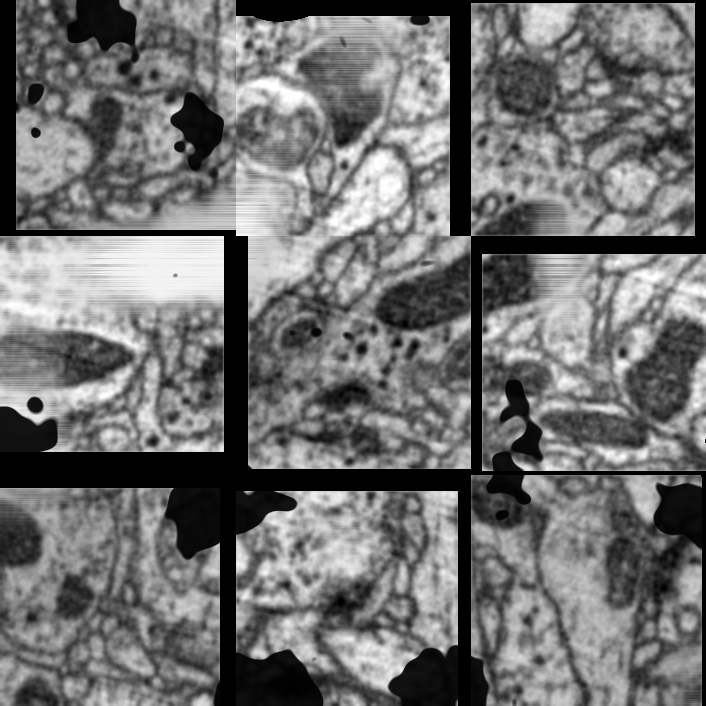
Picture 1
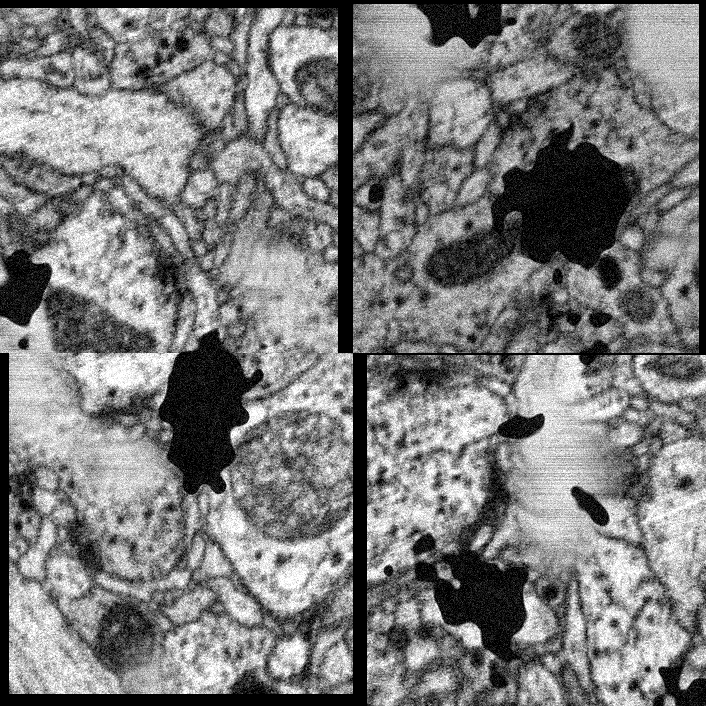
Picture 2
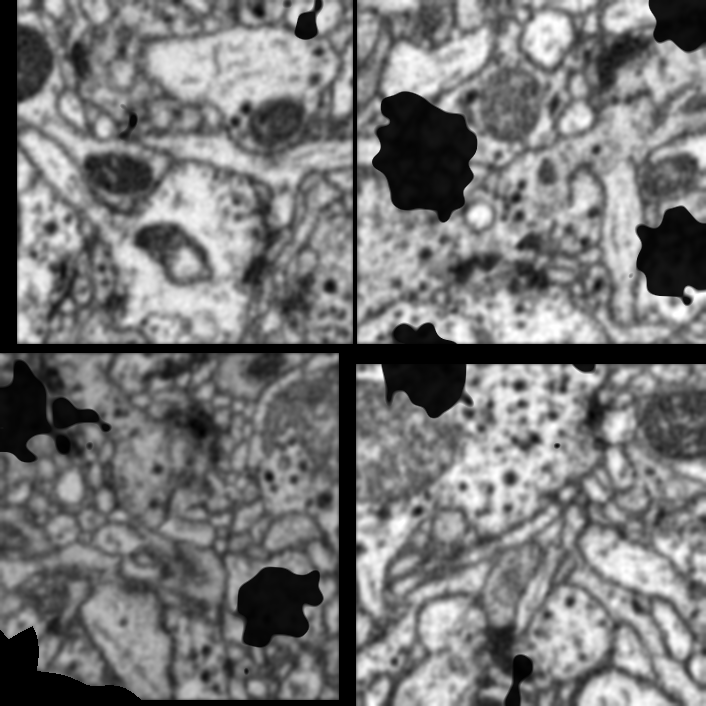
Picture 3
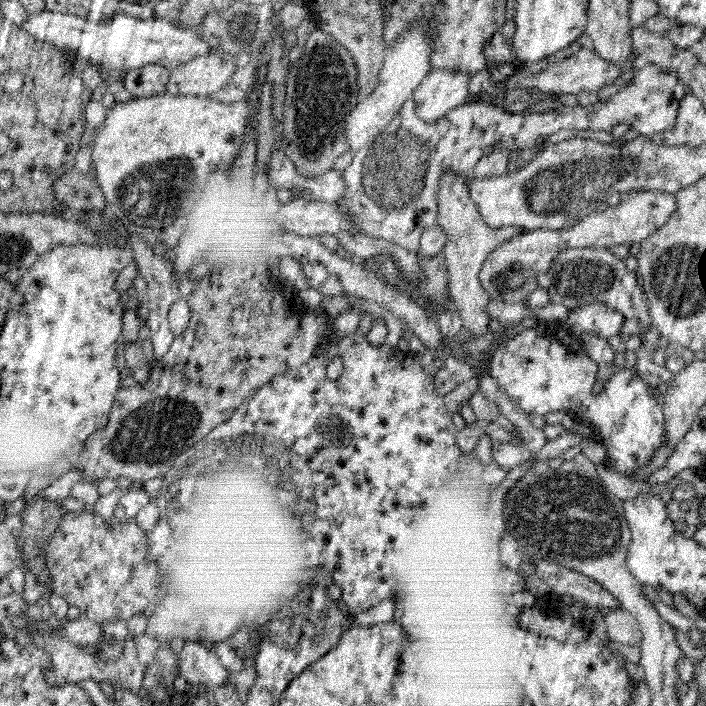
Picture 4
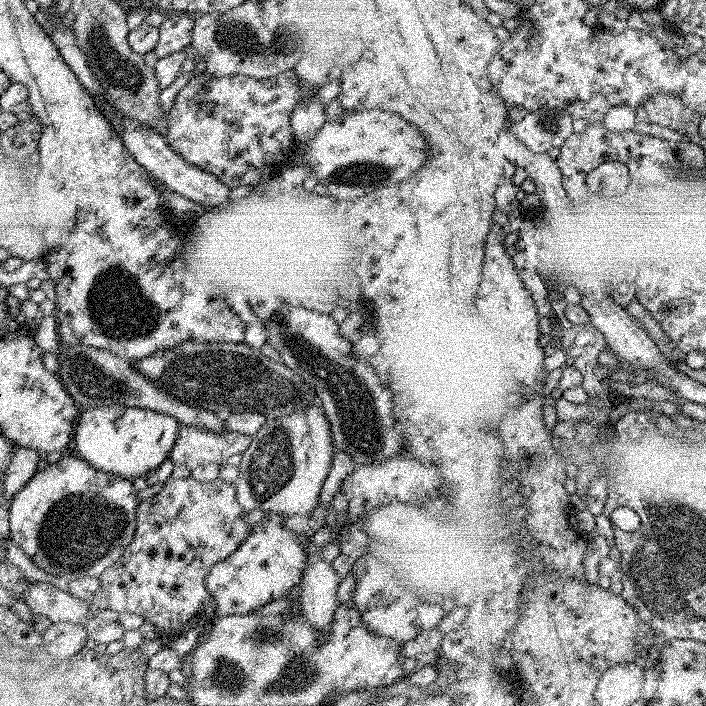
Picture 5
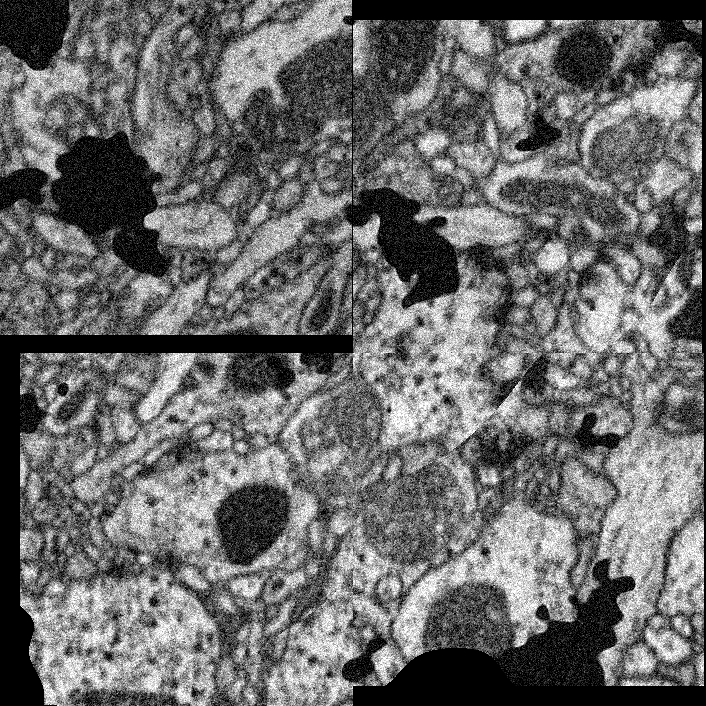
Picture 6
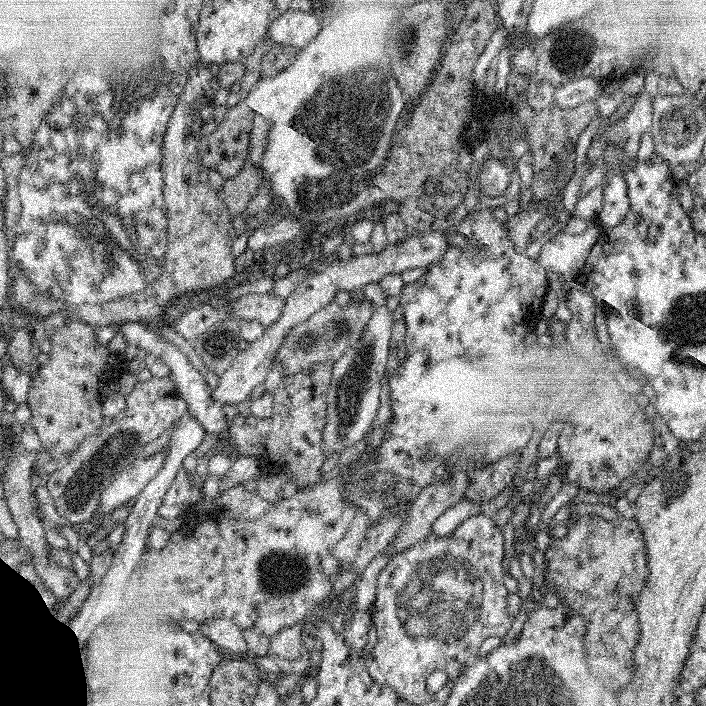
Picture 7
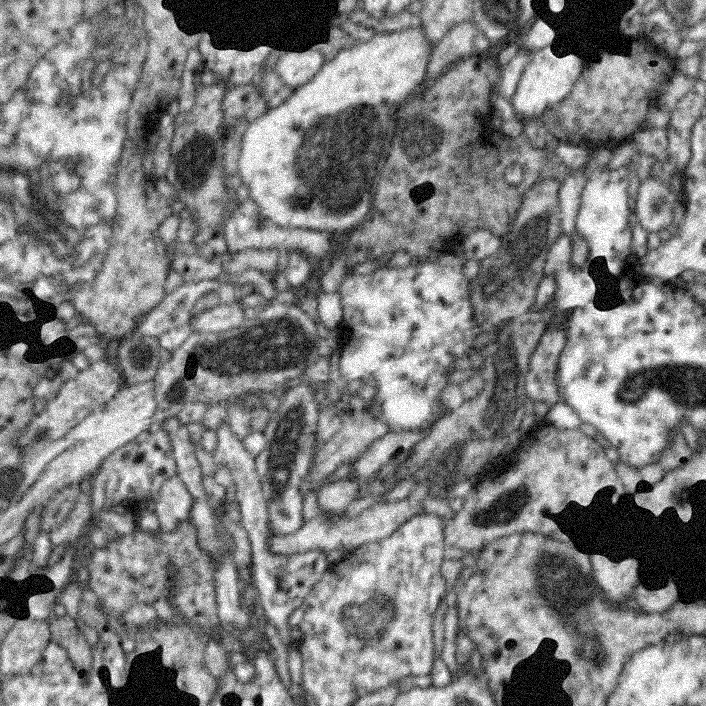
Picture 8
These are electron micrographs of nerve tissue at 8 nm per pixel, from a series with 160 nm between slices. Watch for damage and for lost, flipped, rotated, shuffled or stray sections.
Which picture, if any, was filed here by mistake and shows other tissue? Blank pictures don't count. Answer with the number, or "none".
5

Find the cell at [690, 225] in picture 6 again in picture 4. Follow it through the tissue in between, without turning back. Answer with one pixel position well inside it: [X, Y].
[596, 319]

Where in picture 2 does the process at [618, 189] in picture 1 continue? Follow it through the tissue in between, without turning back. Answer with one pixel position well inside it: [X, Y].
[684, 105]

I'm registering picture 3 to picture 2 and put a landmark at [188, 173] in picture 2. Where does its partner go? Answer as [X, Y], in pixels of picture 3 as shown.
[286, 111]

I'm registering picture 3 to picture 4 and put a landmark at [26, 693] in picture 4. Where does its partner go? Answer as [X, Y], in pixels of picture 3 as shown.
[155, 601]

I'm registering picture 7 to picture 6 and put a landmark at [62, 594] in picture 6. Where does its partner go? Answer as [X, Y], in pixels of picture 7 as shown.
[95, 660]

